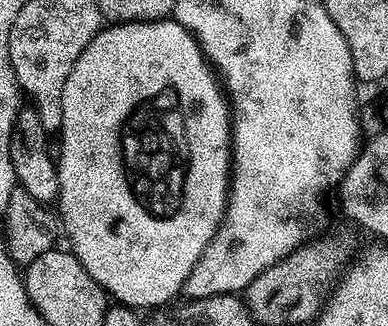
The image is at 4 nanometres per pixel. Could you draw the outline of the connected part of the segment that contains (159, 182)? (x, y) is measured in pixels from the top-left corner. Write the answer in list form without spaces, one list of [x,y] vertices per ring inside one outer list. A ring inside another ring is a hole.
[[[172,17],[159,19],[153,23],[114,23],[105,26],[90,41],[90,45],[82,49],[82,57],[74,61],[74,69],[70,69],[70,77],[66,77],[66,85],[62,85],[62,125],[58,132],[58,142],[61,145],[61,155],[58,158],[60,169],[58,208],[60,207],[60,215],[64,218],[62,231],[63,234],[64,231],[68,234],[68,239],[72,242],[70,250],[76,260],[117,304],[133,309],[160,307],[163,303],[170,302],[176,294],[179,296],[183,292],[186,277],[190,277],[194,265],[198,265],[204,251],[211,246],[212,239],[220,231],[226,219],[230,196],[230,172],[234,167],[232,128],[234,115],[225,92],[220,92],[220,89],[222,90],[221,80],[200,48],[200,44]],[[147,103],[152,103],[156,111],[140,112]],[[140,122],[164,123],[168,132],[165,135],[156,135],[153,139],[148,135],[135,139],[132,136],[132,123]]]

